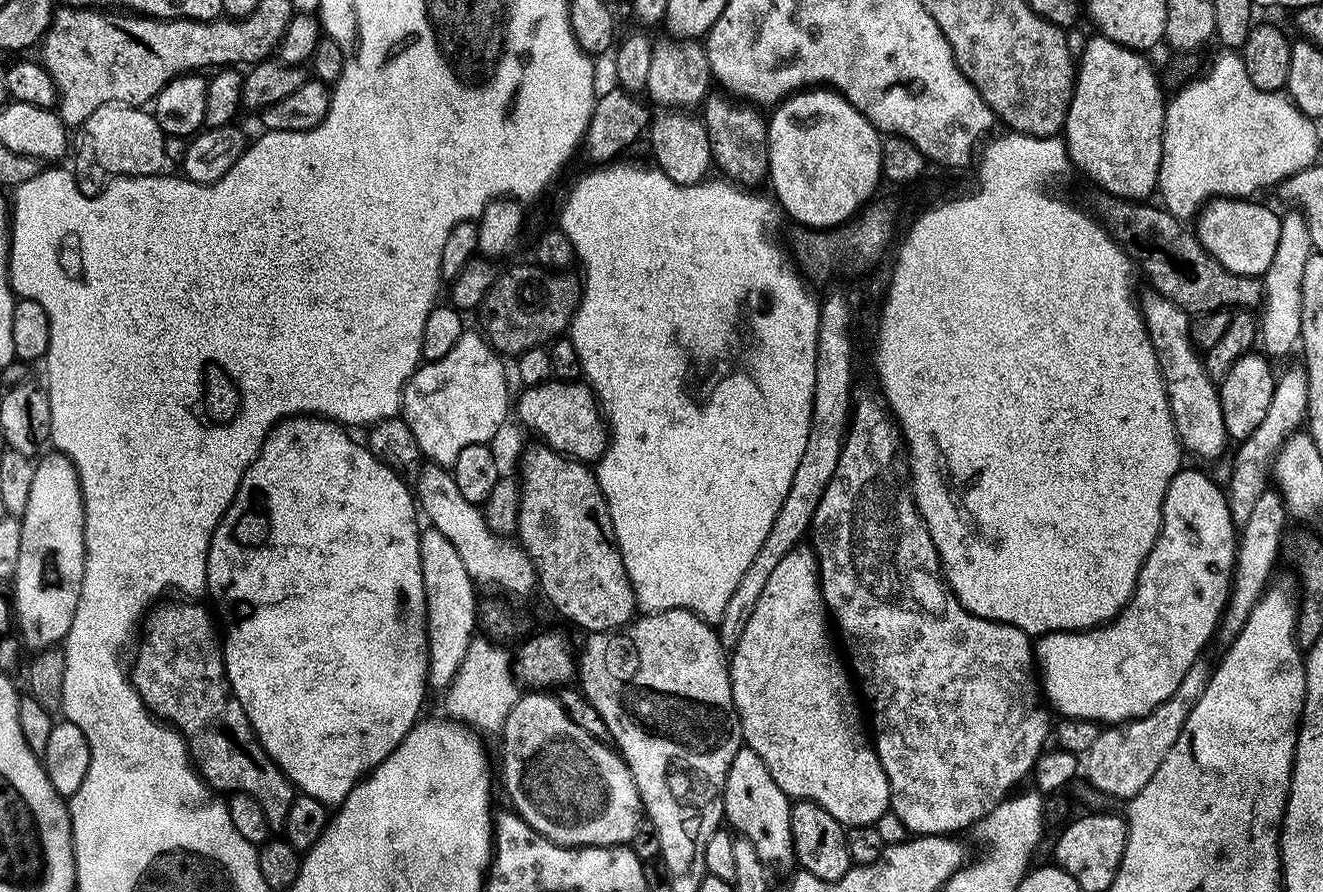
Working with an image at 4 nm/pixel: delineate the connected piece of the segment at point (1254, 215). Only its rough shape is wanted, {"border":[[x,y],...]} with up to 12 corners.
{"border":[[1213,198],[1194,220],[1200,245],[1239,276],[1263,277],[1281,213]]}

